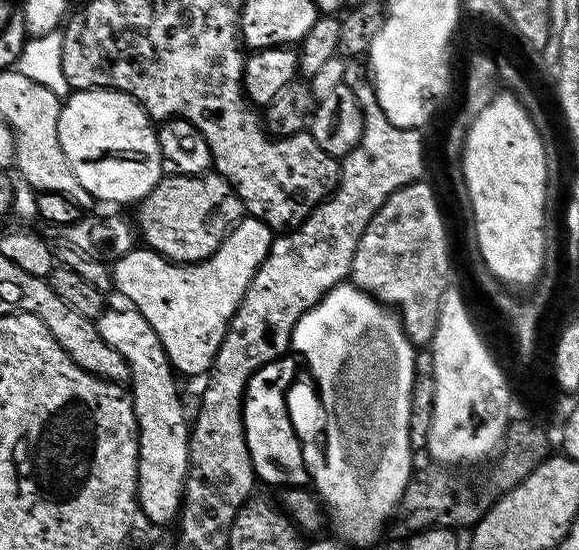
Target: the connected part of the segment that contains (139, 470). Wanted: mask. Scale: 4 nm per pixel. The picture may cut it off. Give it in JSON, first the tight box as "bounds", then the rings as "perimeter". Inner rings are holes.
{"bounds":[95,307,190,525],"perimeter":[[[131,307],[124,309],[105,308],[101,317],[95,318],[98,335],[110,343],[122,354],[122,359],[130,367],[130,392],[132,406],[136,416],[134,441],[134,476],[136,479],[136,499],[138,509],[156,525],[168,525],[180,516],[180,506],[184,503],[184,484],[188,478],[188,439],[190,436],[190,417],[184,414],[184,405],[180,402],[180,389],[176,386],[178,380],[172,365],[168,362],[166,351],[150,323],[138,310]]]}

